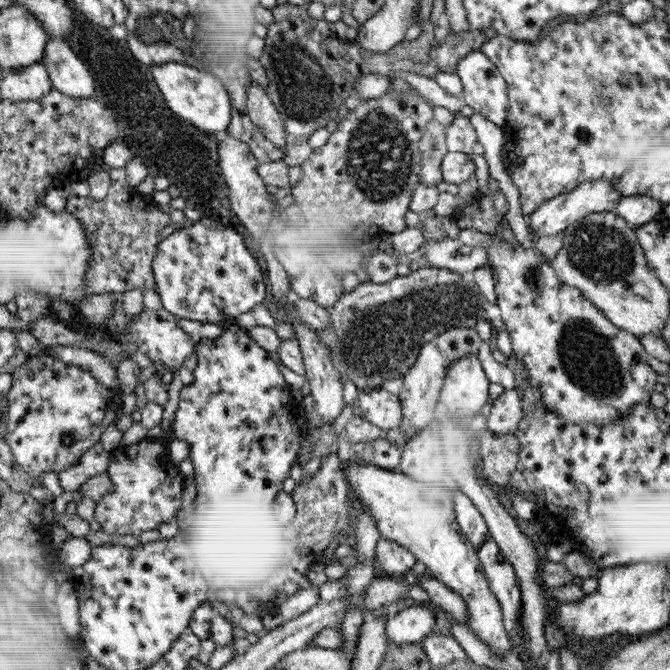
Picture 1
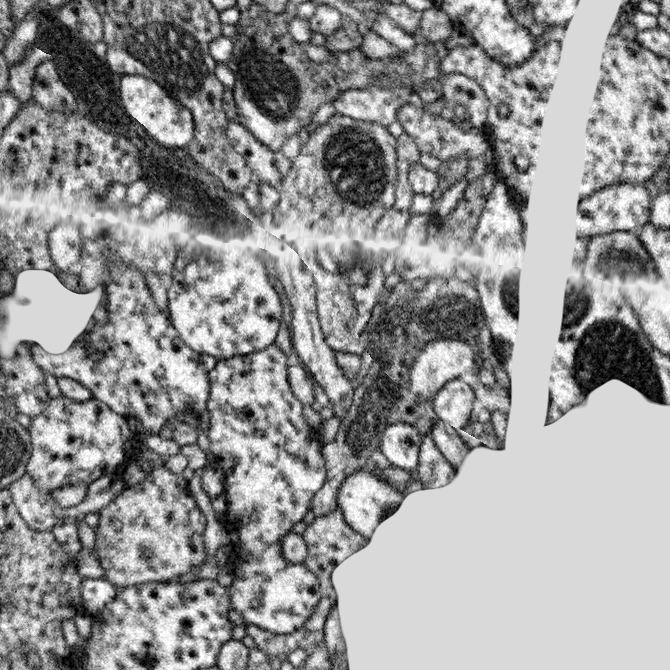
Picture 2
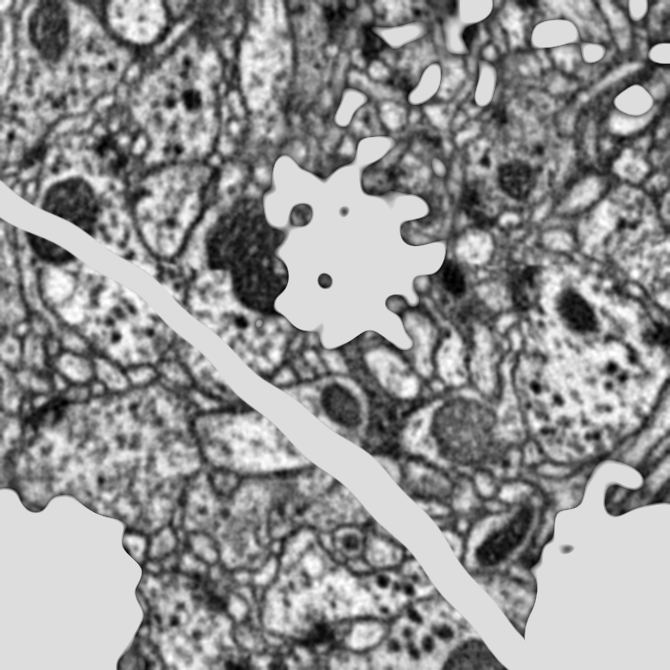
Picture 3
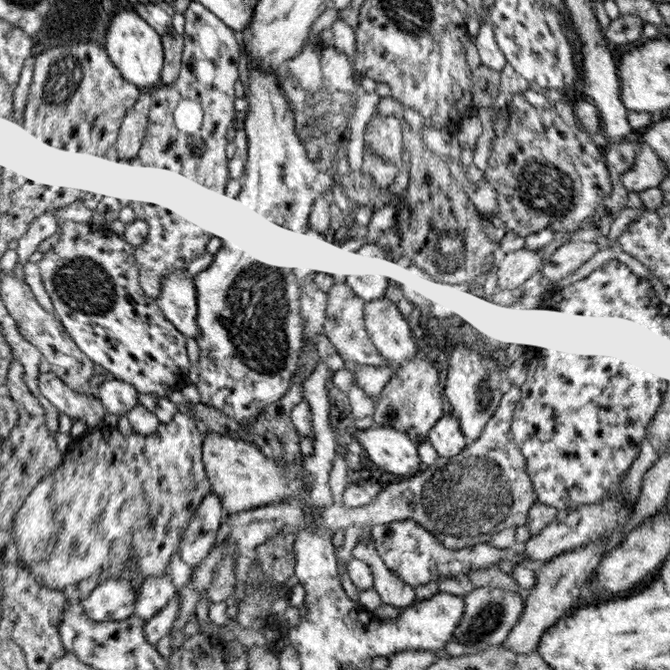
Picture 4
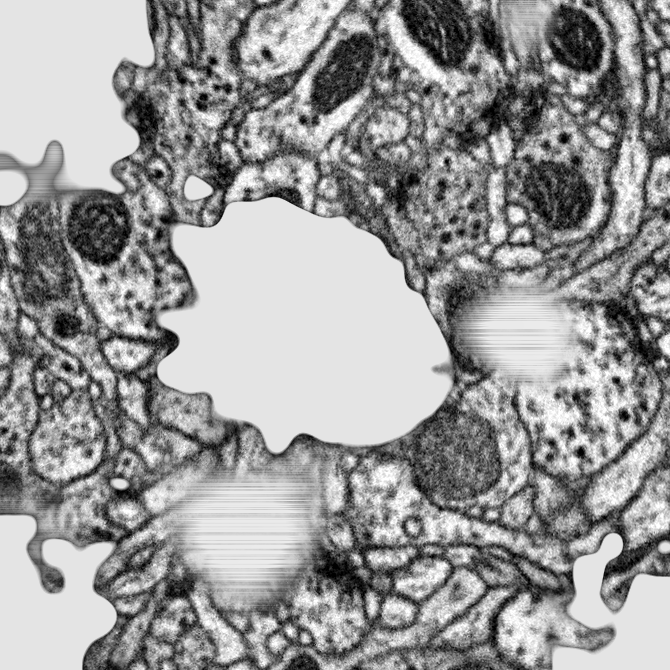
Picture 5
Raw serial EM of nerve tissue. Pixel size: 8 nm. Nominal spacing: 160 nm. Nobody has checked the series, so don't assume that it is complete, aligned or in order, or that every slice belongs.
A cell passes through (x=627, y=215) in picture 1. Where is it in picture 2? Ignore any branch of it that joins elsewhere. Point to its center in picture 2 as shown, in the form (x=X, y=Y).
(x=669, y=210)

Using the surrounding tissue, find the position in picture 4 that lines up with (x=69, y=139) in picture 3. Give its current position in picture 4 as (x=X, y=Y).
(x=68, y=224)

